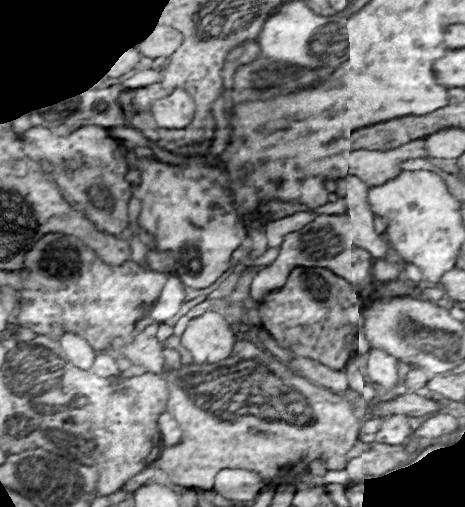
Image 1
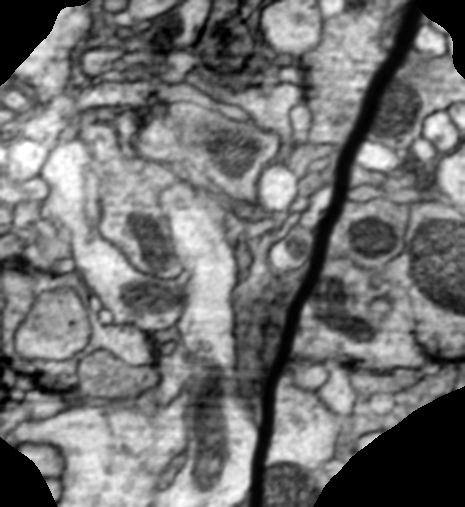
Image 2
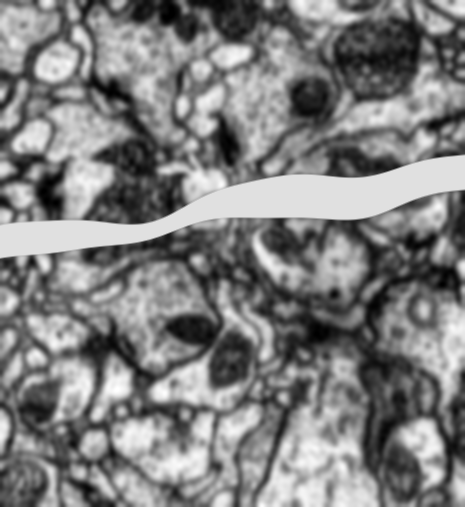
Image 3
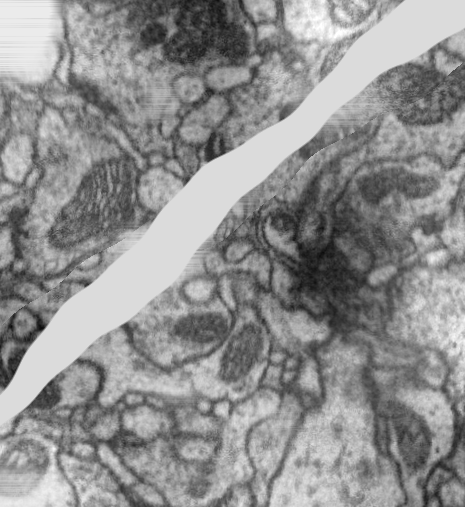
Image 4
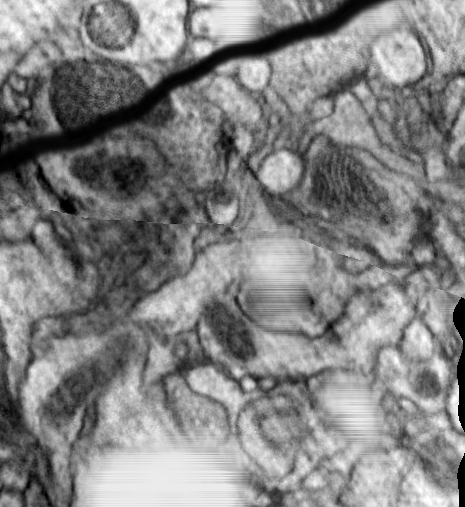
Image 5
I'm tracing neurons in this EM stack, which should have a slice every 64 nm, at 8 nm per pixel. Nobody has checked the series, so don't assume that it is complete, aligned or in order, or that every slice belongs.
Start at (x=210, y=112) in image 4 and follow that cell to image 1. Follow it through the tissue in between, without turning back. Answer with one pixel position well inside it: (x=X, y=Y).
(x=146, y=349)

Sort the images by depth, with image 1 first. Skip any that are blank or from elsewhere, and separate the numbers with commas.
1, 3, 4, 5, 2

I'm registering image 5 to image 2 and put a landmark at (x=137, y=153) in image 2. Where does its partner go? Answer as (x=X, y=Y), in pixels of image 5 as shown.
(x=395, y=264)

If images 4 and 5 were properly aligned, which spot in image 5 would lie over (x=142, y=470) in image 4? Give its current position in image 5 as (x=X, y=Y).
(x=331, y=454)

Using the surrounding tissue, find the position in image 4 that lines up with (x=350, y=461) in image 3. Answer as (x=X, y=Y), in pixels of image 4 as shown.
(x=363, y=444)

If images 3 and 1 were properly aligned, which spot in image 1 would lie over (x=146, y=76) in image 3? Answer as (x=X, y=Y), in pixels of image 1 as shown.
(x=133, y=412)

